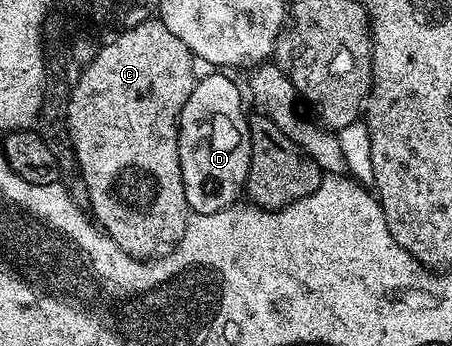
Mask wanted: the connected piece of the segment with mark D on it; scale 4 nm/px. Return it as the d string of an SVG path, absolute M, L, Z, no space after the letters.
M216 71L212 75L201 78L195 84L192 95L188 95L188 103L184 103L184 107L178 116L178 162L180 163L180 175L184 183L184 195L186 196L186 208L191 214L215 213L221 209L229 209L243 196L246 176L248 175L248 167L250 166L250 122L248 113L242 110L242 97L244 101L244 93L234 86L234 81L230 77L225 77L225 72Z

